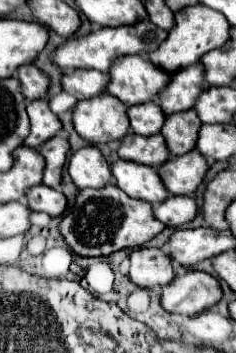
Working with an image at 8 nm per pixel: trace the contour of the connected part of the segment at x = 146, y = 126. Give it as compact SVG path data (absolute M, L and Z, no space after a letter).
M153 101L129 107L127 115L131 119L131 129L135 133L139 133L139 135L145 135L145 137L159 133L163 123L165 123L163 109L157 103L153 103Z

